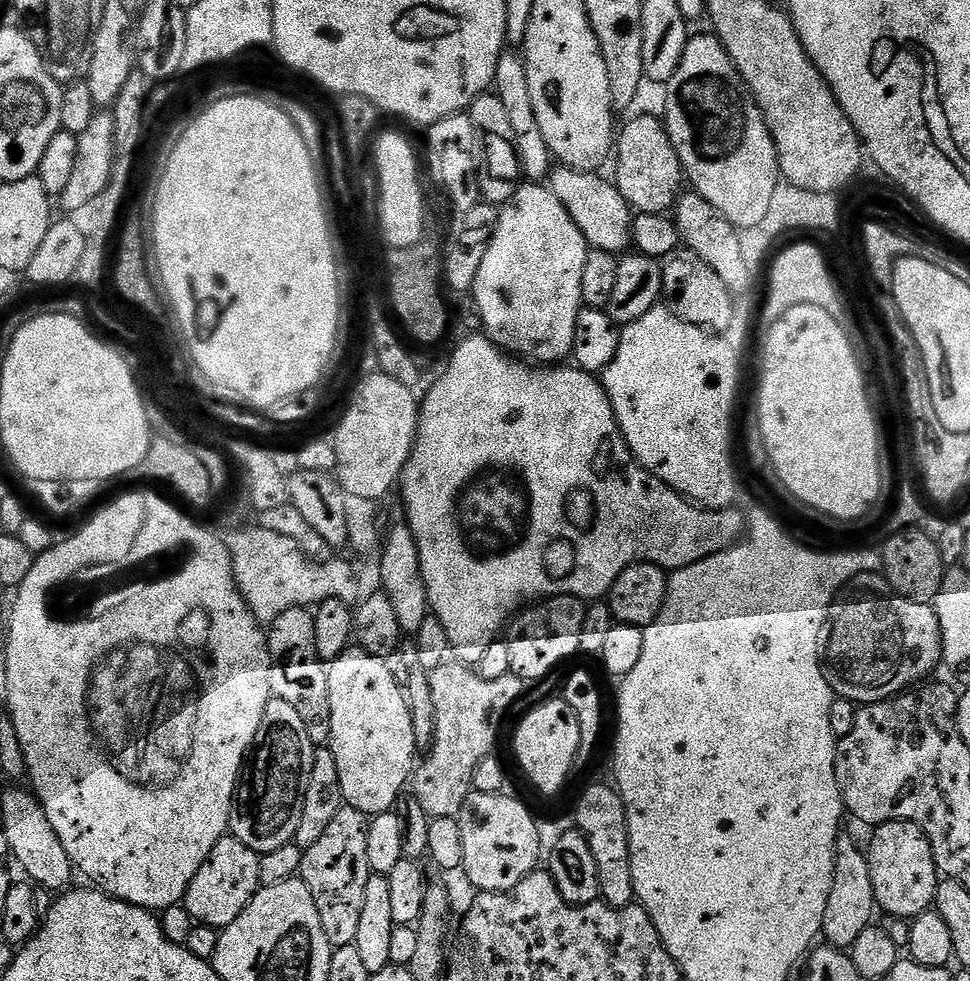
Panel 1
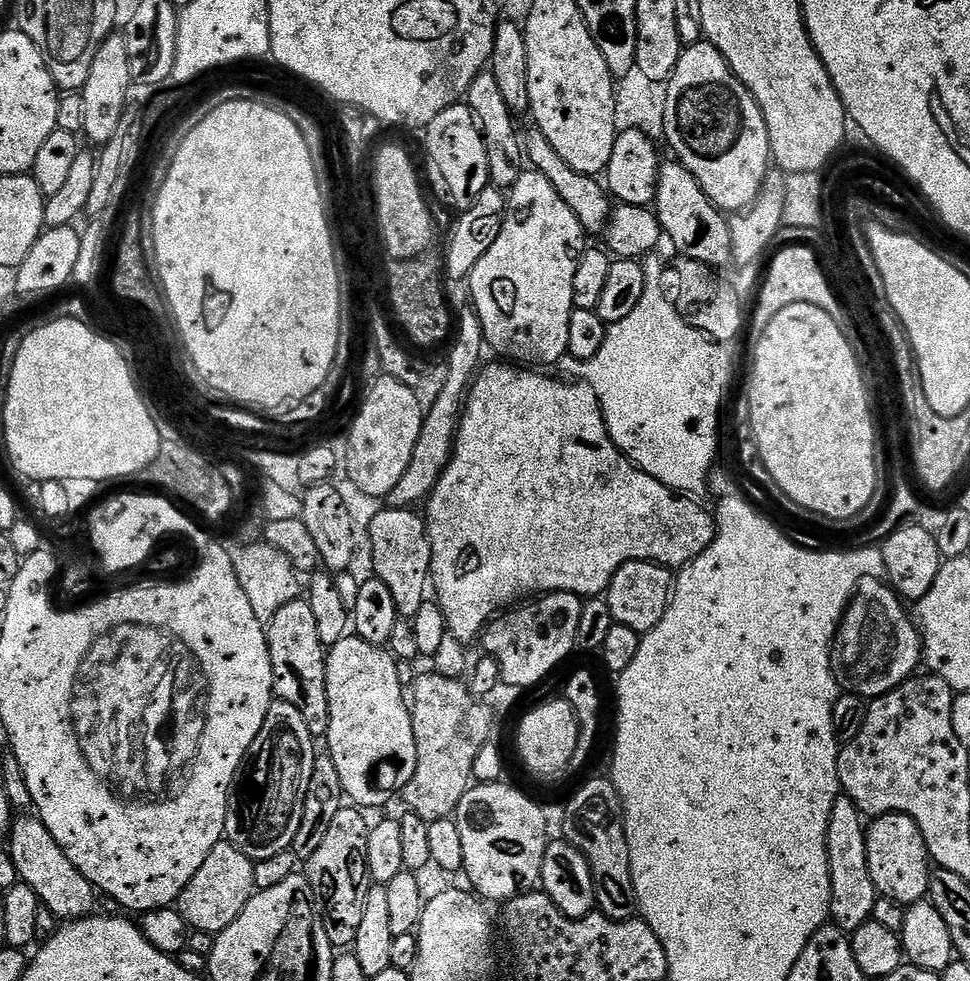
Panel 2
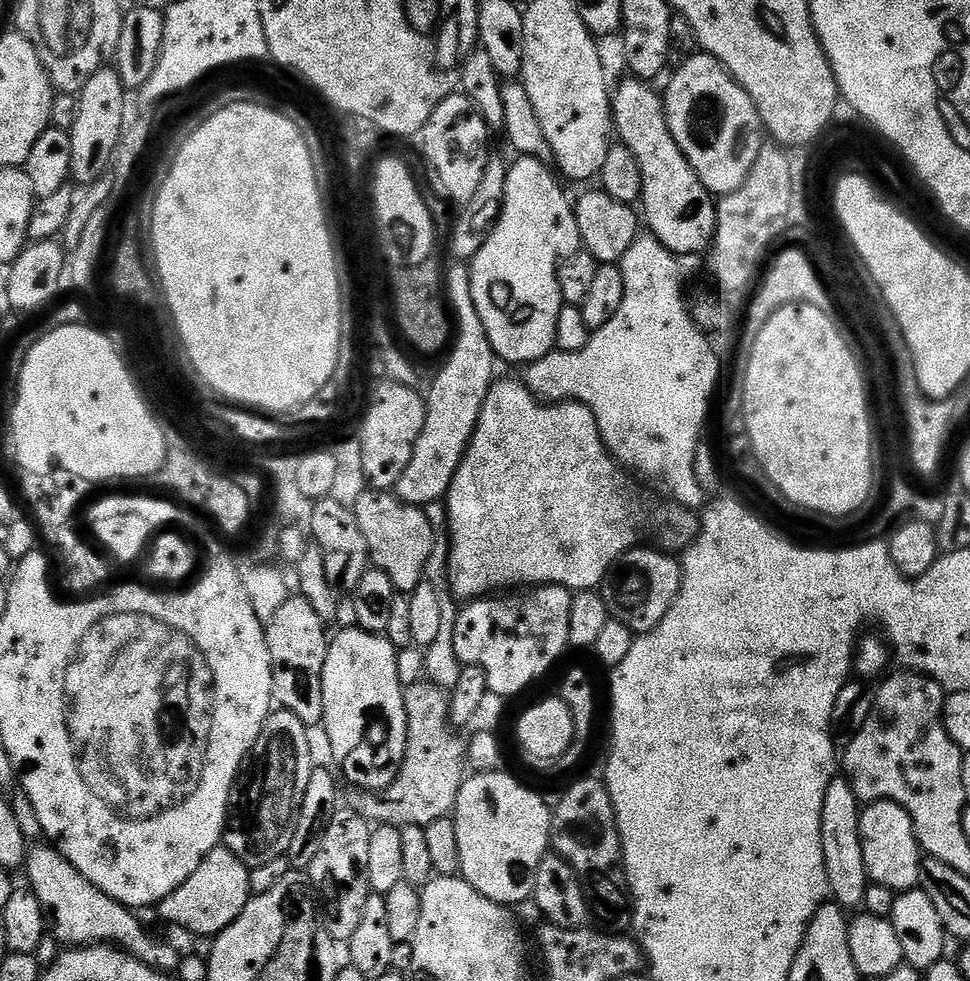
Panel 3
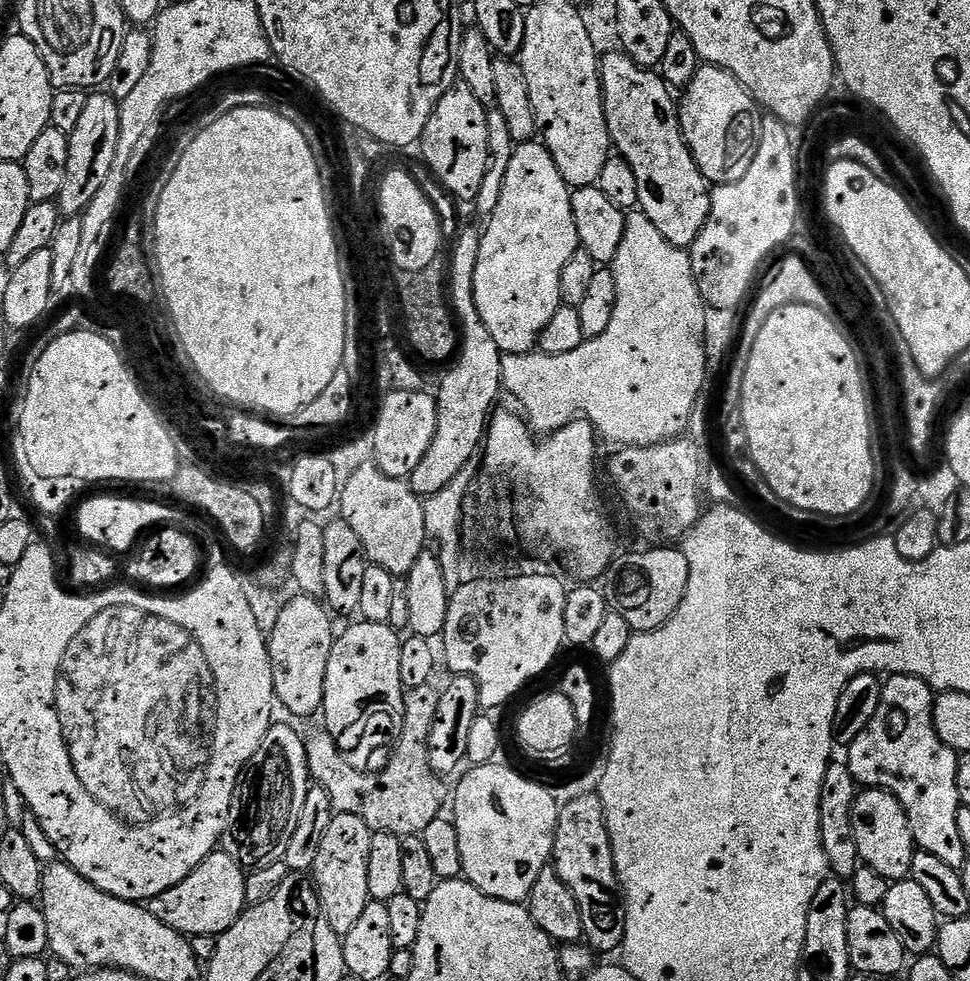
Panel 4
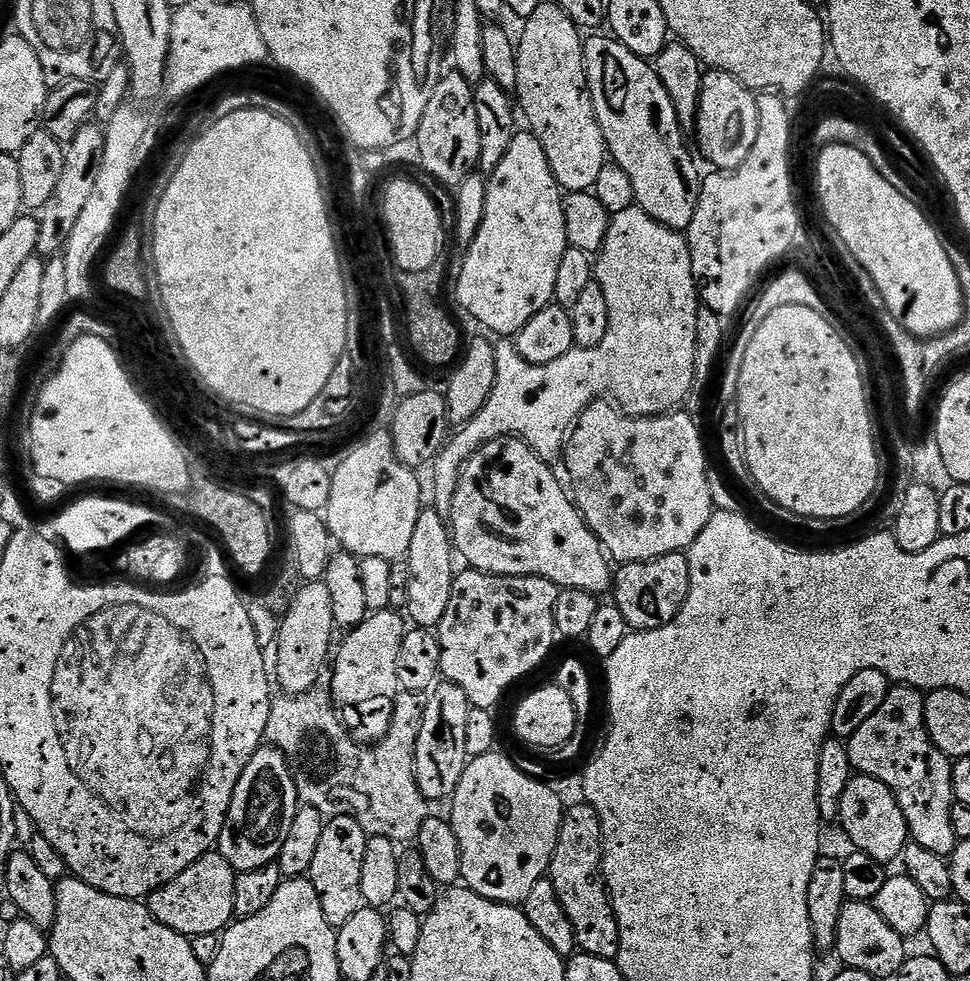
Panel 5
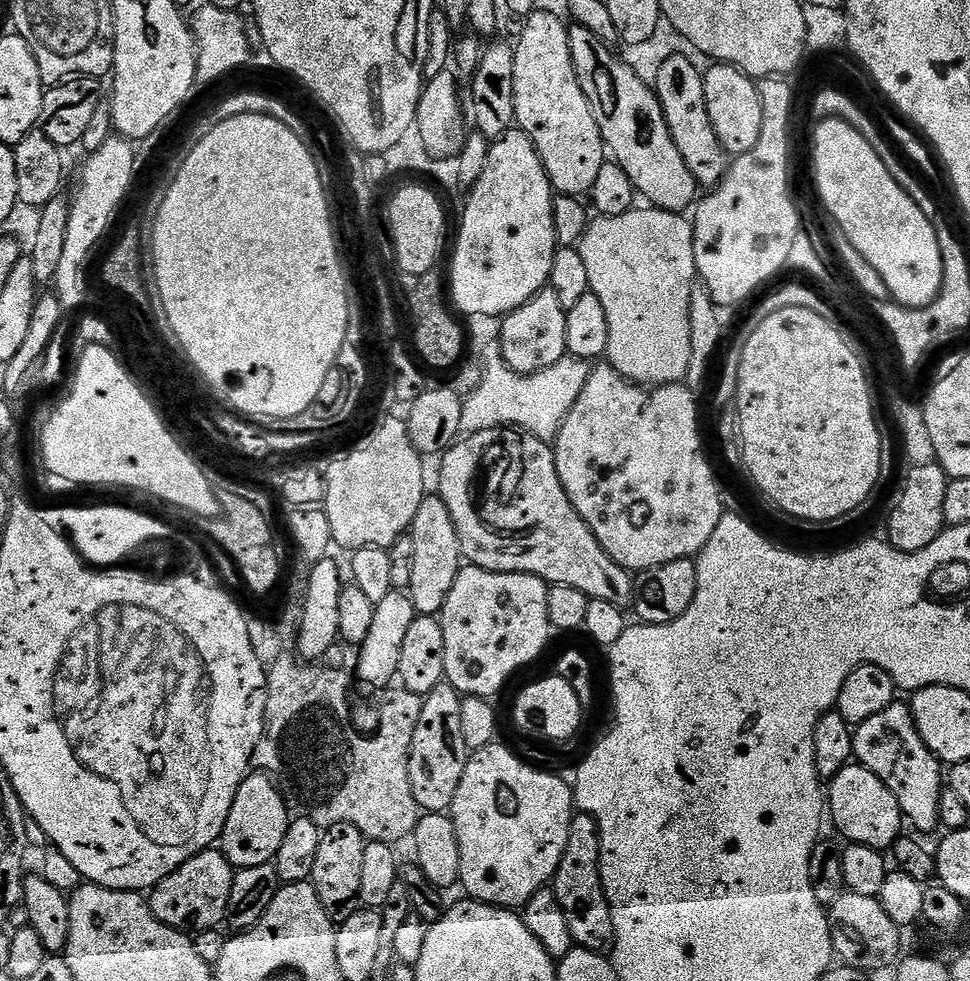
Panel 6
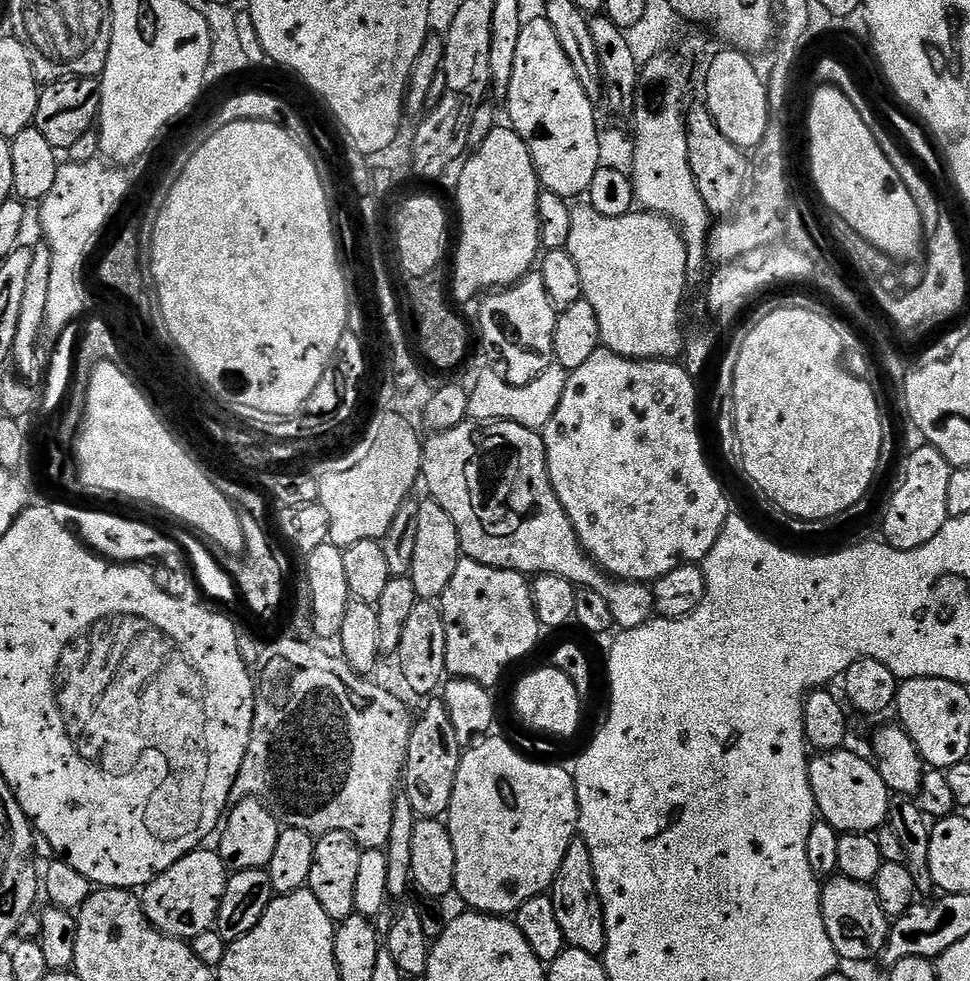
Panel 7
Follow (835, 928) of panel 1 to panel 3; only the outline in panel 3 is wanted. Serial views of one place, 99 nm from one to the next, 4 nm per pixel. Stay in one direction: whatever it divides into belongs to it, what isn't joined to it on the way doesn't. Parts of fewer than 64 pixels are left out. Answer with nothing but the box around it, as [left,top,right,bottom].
[822,778,870,910]

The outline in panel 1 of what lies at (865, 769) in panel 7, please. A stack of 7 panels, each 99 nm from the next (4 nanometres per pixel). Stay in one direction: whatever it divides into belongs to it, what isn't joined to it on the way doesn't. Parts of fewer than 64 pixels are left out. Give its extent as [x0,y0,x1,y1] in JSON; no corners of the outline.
[866,820,941,918]

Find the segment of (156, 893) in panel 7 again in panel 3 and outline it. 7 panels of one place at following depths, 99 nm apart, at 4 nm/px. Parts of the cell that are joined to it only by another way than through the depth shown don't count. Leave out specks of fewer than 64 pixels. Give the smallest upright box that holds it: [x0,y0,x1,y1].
[158,846,252,937]

